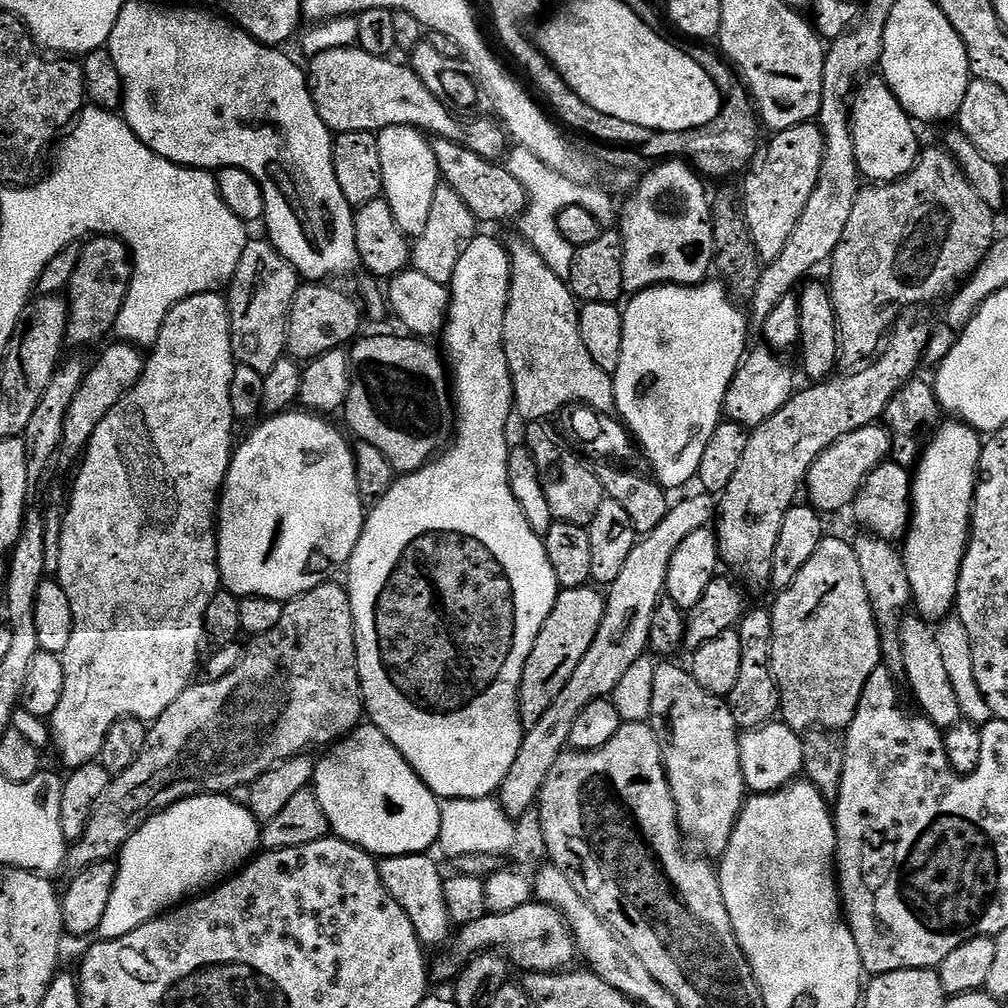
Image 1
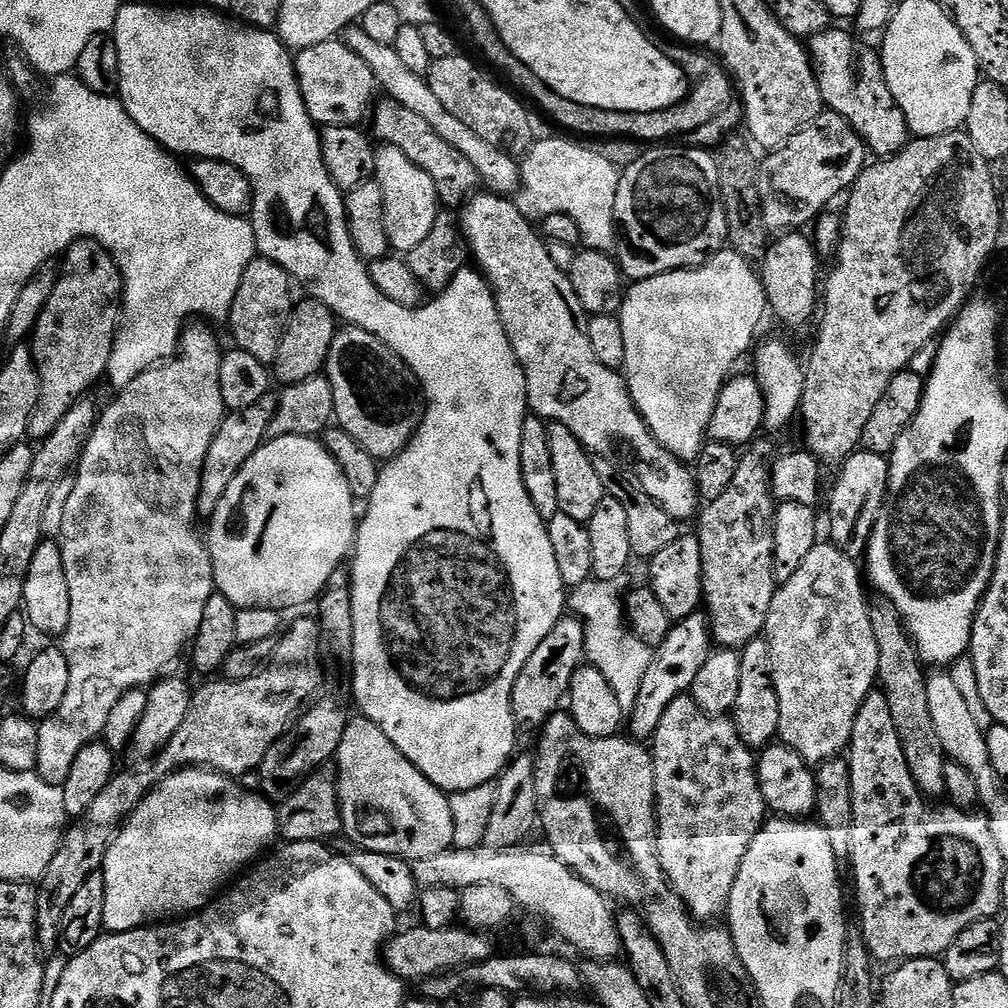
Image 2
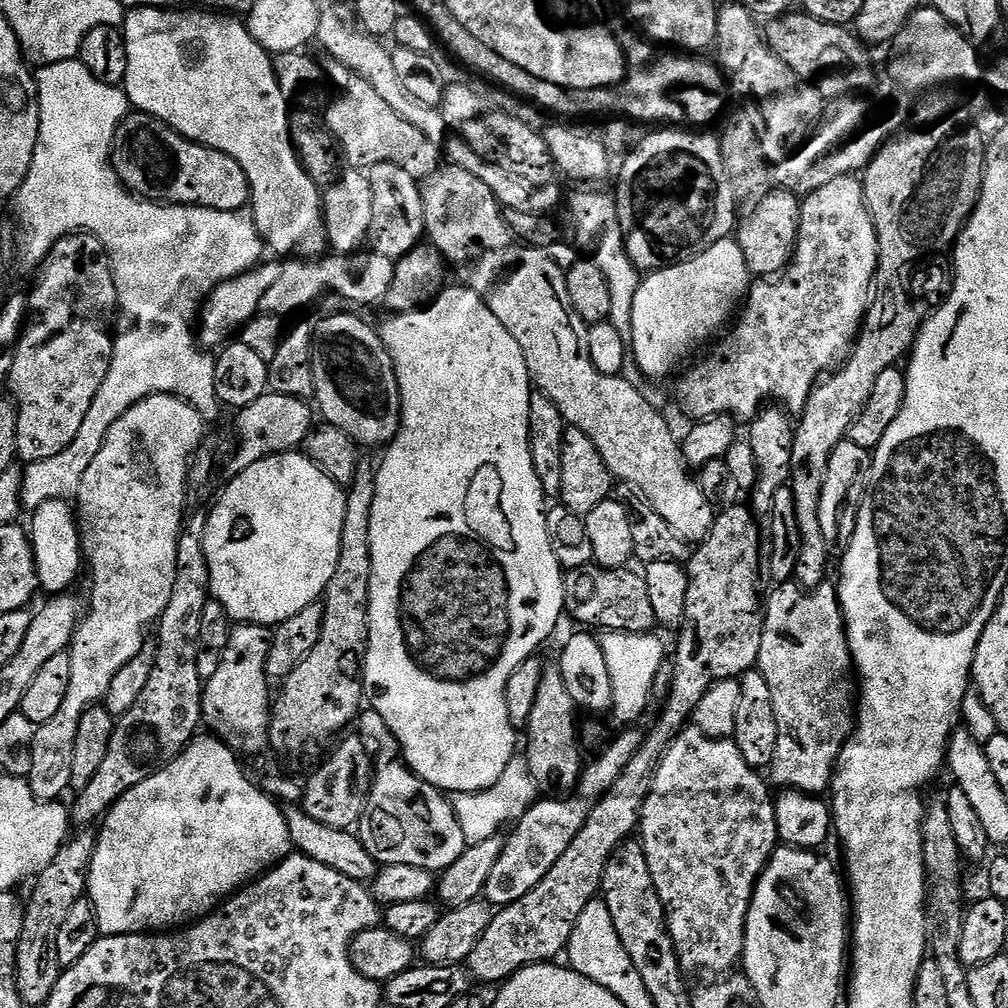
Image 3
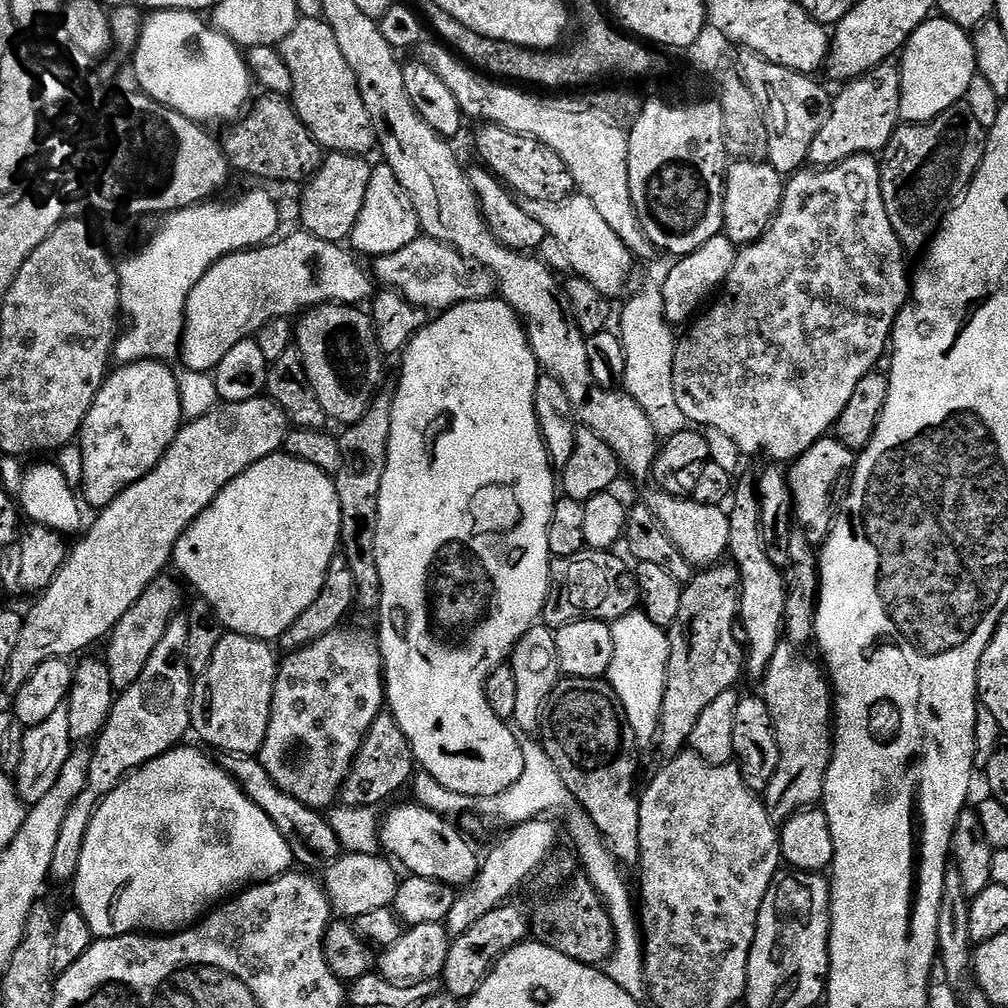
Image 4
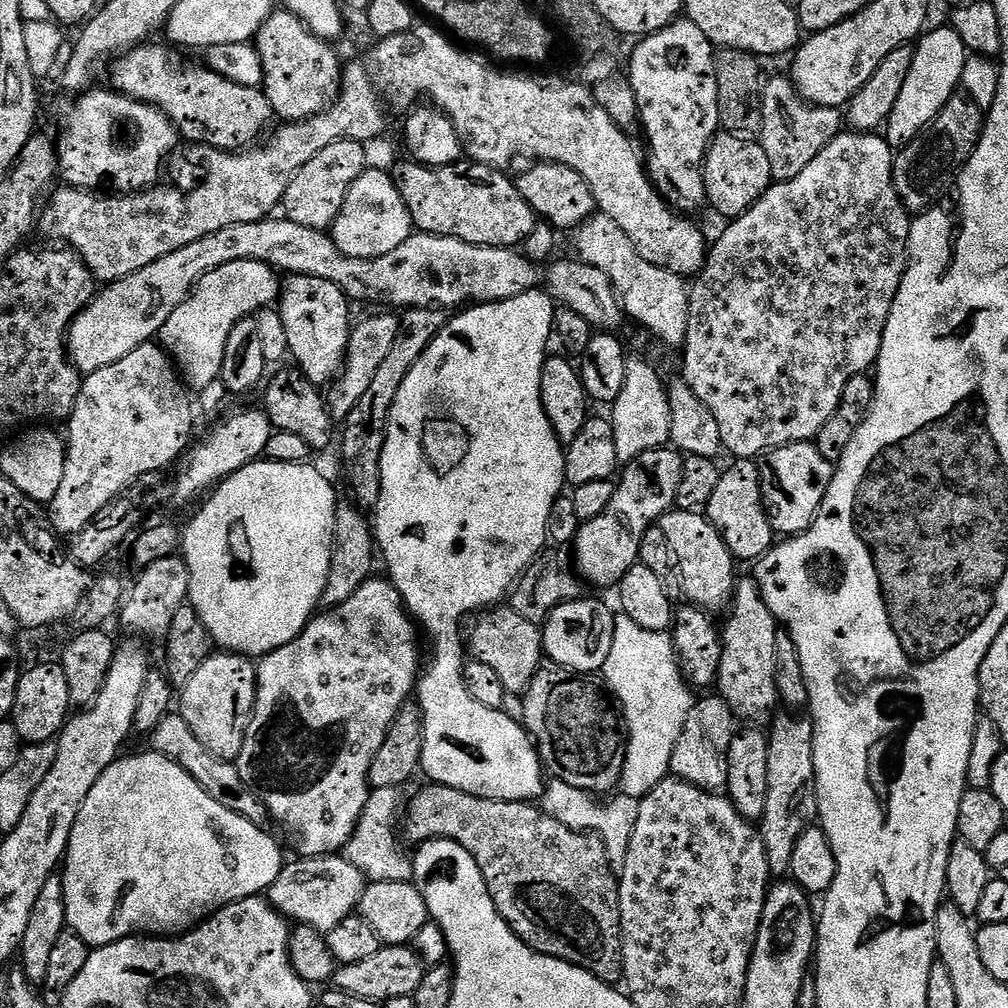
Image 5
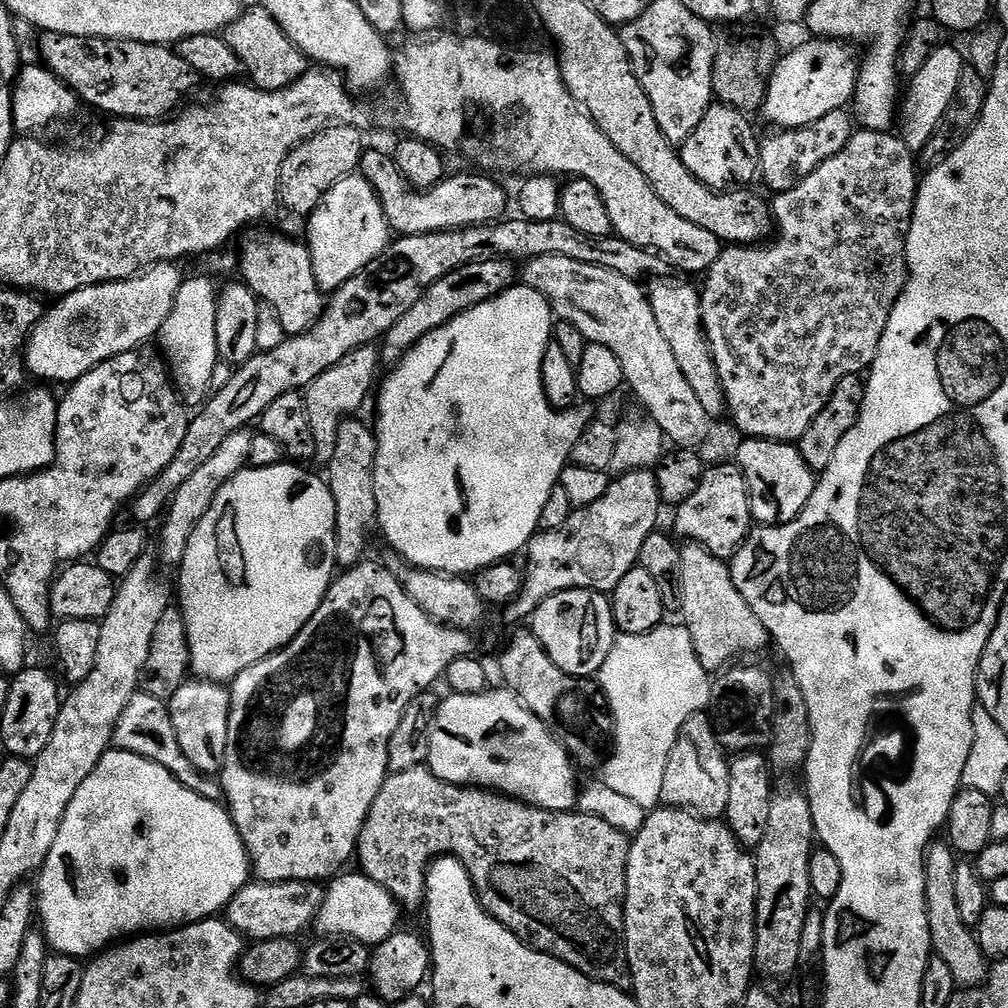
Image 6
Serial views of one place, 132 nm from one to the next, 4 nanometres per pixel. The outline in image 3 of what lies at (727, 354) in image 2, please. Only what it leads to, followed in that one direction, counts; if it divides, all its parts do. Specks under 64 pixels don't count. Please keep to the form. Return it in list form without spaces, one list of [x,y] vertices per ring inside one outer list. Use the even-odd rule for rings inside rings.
[[[735,238],[714,242],[714,246],[689,260],[647,273],[638,286],[638,294],[634,294],[631,359],[645,377],[670,375],[676,363],[691,354],[696,343],[706,343],[733,319],[749,287],[746,258],[742,258]]]

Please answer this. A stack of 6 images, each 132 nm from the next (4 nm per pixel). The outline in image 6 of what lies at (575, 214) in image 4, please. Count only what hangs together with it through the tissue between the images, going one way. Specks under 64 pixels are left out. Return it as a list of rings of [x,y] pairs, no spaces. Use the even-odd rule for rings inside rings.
[[[656,278],[647,285],[648,301],[654,310],[654,318],[658,318],[658,326],[662,329],[670,350],[674,350],[674,358],[678,358],[678,366],[682,366],[682,374],[686,374],[686,382],[690,382],[699,404],[706,414],[713,418],[725,415],[726,401],[722,382],[718,378],[718,370],[714,366],[712,348],[708,345],[708,335],[704,333],[704,311],[700,301],[701,289],[684,280],[673,278]]]

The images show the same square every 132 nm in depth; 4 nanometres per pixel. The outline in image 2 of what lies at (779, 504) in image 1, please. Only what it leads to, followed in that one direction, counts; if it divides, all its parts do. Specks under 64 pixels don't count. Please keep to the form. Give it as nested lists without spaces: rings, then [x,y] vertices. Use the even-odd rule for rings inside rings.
[[[755,448],[748,450],[753,452],[739,457],[730,486],[726,487],[717,501],[703,505],[698,516],[700,525],[694,528],[694,535],[702,546],[702,604],[706,609],[713,641],[724,650],[743,650],[751,640],[757,639],[763,633],[764,623],[770,614],[770,602],[778,587],[774,578],[774,522],[778,501],[772,494],[770,456],[762,449]]]

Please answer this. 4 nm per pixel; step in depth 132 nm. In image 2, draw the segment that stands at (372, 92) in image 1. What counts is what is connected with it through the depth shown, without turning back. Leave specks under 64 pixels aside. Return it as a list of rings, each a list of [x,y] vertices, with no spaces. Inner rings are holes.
[[[343,39],[318,42],[318,46],[299,49],[295,53],[294,63],[302,102],[306,102],[306,110],[316,125],[359,125],[360,119],[369,115],[378,96],[376,79],[374,74],[370,74],[370,66],[366,66],[354,50],[344,45]]]

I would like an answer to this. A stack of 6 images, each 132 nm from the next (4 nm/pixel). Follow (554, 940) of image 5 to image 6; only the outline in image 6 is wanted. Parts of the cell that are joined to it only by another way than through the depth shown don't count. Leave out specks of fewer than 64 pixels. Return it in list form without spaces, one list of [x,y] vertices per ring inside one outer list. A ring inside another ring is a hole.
[[[421,766],[414,770],[402,770],[393,772],[384,779],[382,790],[378,790],[378,798],[374,798],[374,806],[370,806],[370,814],[360,831],[360,841],[356,843],[355,859],[360,860],[359,871],[369,876],[378,886],[382,886],[390,893],[400,905],[401,909],[419,909],[424,902],[424,880],[428,877],[428,867],[439,856],[455,856],[466,866],[466,870],[472,879],[472,885],[476,888],[476,895],[480,897],[484,909],[502,926],[516,935],[523,944],[538,952],[545,952],[564,964],[569,964],[574,970],[578,970],[583,976],[589,976],[599,984],[619,985],[620,979],[628,976],[628,955],[624,949],[624,899],[626,898],[626,866],[628,865],[628,849],[630,847],[629,833],[610,826],[597,816],[587,816],[586,813],[573,810],[571,812],[548,812],[545,808],[534,808],[530,804],[523,804],[520,800],[514,800],[511,796],[497,794],[491,790],[485,790],[475,786],[461,786],[459,784],[447,784],[433,774],[431,768]]]

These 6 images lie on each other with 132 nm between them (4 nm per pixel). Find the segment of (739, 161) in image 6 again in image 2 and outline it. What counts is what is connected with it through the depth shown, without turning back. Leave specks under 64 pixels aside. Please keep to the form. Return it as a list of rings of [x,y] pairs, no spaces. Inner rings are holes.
[[[788,230],[769,243],[763,257],[762,279],[769,309],[790,328],[804,328],[818,312],[818,293],[821,291],[820,260],[816,245],[800,230]]]

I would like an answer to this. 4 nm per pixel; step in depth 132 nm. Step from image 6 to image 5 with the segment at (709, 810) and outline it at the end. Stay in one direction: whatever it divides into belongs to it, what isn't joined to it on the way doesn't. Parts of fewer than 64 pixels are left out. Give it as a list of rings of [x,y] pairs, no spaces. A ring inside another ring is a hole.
[[[708,694],[705,700],[697,699],[693,703],[690,714],[686,718],[686,726],[682,726],[682,734],[674,746],[672,755],[671,775],[678,780],[684,780],[688,784],[698,786],[707,792],[719,793],[728,786],[728,755],[730,754],[730,742],[738,731],[738,721],[733,716],[730,706],[718,694]]]

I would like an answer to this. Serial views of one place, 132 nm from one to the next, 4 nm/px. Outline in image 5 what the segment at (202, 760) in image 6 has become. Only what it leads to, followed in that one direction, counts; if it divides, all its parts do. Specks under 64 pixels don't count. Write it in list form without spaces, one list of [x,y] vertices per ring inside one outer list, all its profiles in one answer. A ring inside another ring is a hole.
[[[220,650],[208,656],[206,662],[202,662],[194,678],[190,678],[190,682],[186,682],[186,686],[179,693],[178,715],[186,718],[186,726],[194,730],[194,735],[198,738],[198,742],[202,742],[202,746],[206,746],[210,754],[218,754],[218,758],[223,760],[234,762],[242,754],[242,742],[246,738],[250,702],[256,699],[256,670],[257,665],[249,657]]]

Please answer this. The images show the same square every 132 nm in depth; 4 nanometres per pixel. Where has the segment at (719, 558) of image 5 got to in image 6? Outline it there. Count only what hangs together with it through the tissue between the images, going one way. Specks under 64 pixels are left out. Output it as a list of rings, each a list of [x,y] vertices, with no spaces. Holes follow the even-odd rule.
[[[685,543],[681,547],[682,554],[682,619],[683,627],[690,630],[690,638],[694,638],[694,650],[698,654],[698,662],[702,662],[702,666],[709,674],[719,673],[721,670],[727,669],[733,663],[732,660],[739,652],[760,652],[764,647],[769,647],[770,637],[766,626],[762,626],[762,622],[758,618],[758,614],[754,614],[754,610],[750,610],[750,602],[746,602],[746,598],[742,598],[742,594],[738,594],[738,586],[734,586],[734,578],[732,577],[732,569],[723,560],[719,560],[714,554],[710,554],[710,550],[706,550],[702,544]]]

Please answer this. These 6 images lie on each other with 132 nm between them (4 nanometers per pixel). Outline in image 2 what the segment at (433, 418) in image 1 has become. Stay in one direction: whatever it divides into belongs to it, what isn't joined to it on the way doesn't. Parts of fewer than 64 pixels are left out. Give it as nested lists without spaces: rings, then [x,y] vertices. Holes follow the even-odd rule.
[[[344,326],[330,346],[324,372],[334,390],[334,420],[377,462],[387,462],[402,452],[424,416],[420,382],[412,371],[374,334]]]

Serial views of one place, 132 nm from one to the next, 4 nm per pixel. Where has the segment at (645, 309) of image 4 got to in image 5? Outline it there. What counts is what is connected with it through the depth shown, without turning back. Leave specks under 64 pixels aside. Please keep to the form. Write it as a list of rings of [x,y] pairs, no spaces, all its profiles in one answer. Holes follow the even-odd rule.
[[[631,357],[627,364],[625,385],[610,408],[615,446],[621,465],[629,464],[648,450],[665,447],[671,441],[670,406],[665,381],[657,370],[642,358]]]

